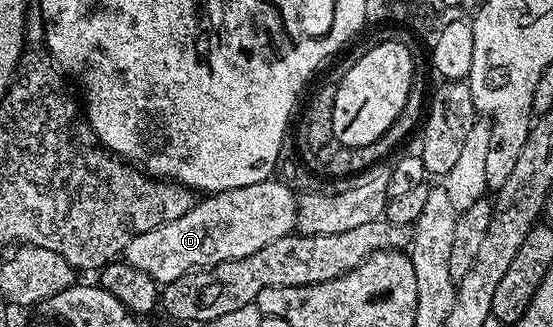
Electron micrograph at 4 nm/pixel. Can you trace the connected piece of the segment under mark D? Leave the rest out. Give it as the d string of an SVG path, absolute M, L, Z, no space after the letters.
M278 178L262 180L253 186L237 186L233 190L212 192L204 195L189 210L189 214L181 214L181 218L173 218L173 222L165 222L153 230L145 230L145 234L137 234L133 242L129 242L125 253L127 263L137 266L137 270L145 270L149 278L162 286L194 272L196 268L212 268L226 260L249 258L249 254L257 254L261 246L269 246L269 242L277 242L277 238L285 238L296 231L299 218L297 196L292 189L284 186Z

